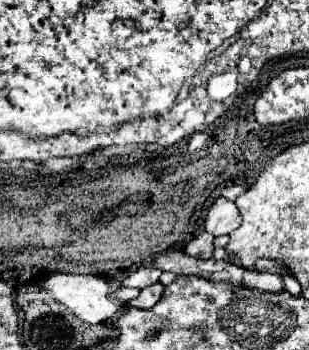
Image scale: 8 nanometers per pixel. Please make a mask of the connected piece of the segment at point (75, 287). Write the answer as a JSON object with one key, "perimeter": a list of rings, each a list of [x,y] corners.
{"perimeter":[[[58,273],[48,279],[44,287],[52,293],[52,299],[60,301],[84,323],[102,323],[118,313],[112,295],[112,285],[100,275],[68,275]]]}

